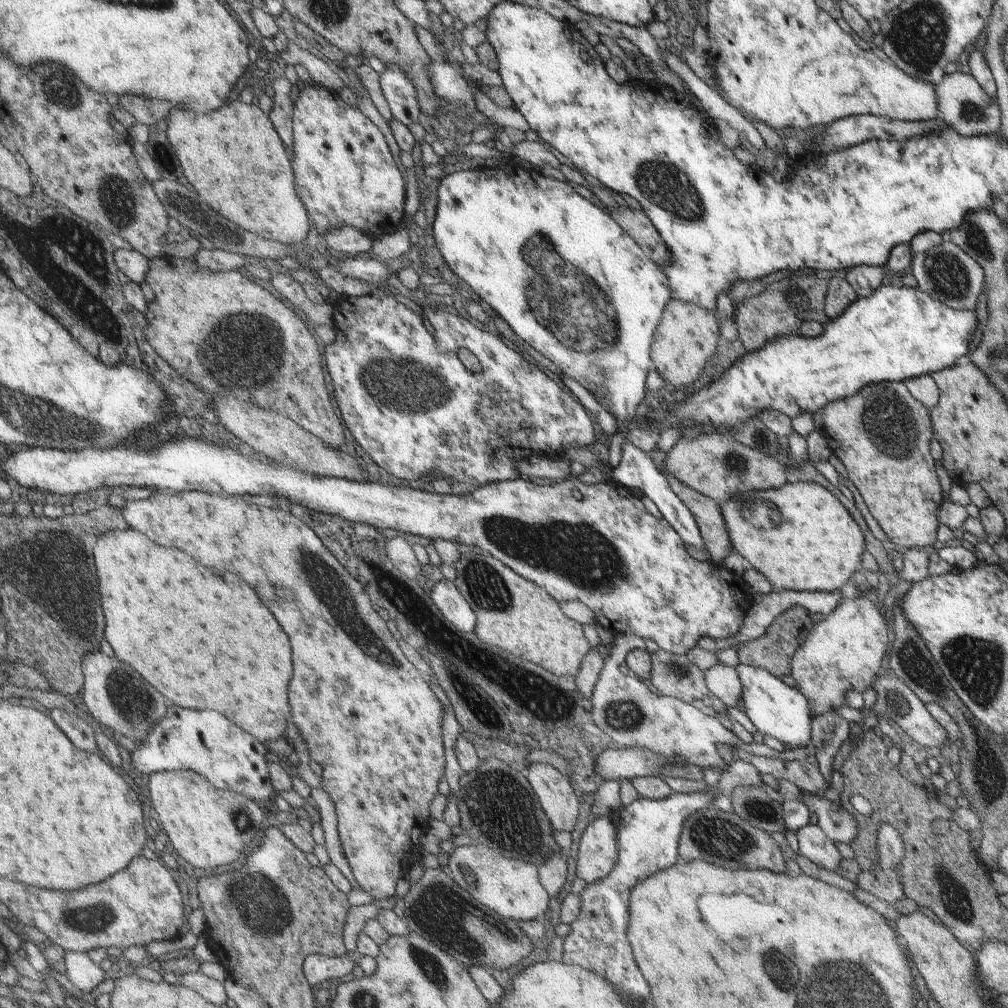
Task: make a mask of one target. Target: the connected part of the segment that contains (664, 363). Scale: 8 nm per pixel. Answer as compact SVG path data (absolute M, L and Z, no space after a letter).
M670 299L662 312L661 322L654 332L650 355L660 376L675 388L682 388L699 378L703 365L715 352L719 336L717 316L715 312L707 311L691 303Z

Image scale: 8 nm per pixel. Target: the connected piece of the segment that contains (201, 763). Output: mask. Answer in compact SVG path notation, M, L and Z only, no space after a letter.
M171 706L168 715L152 727L146 740L129 756L143 777L161 771L192 770L222 791L235 791L260 803L276 794L268 770L267 751L256 736L215 710L195 712Z

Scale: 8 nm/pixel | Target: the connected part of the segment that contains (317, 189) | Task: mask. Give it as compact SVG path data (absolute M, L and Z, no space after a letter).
M315 84L302 89L294 103L296 188L310 221L324 238L329 231L347 225L375 240L401 226L403 178L379 130L338 95Z

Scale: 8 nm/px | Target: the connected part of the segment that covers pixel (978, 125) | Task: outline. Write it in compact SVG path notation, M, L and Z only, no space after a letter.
M958 72L944 75L934 86L939 100L939 116L964 137L995 135L1000 130L1000 108L995 97L989 97L978 81Z

